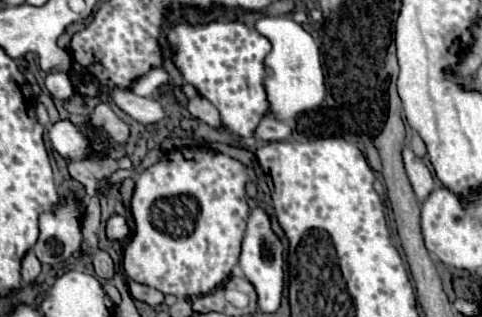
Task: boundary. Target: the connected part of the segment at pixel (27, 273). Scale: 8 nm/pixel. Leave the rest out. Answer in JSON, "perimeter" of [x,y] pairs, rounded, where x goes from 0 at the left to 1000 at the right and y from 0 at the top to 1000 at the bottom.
{"perimeter":[[[58,792],[58,804],[46,817],[46,880],[58,896],[68,896],[75,874],[83,868],[87,836],[75,804],[66,792]]]}

